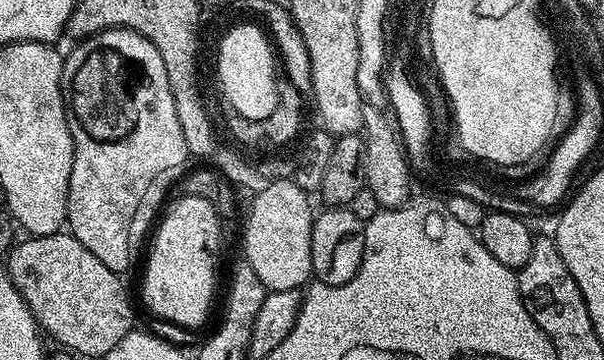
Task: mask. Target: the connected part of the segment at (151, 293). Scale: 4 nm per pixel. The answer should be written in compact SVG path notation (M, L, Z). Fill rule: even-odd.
M181 195L172 205L167 205L166 211L159 217L155 225L156 237L152 240L152 249L148 252L148 265L144 268L144 300L148 303L148 308L156 316L161 316L164 320L169 320L172 324L181 324L184 328L196 328L199 324L204 324L208 320L208 311L212 308L212 295L216 292L216 259L220 256L220 216L216 213L217 205L206 198L198 196Z

